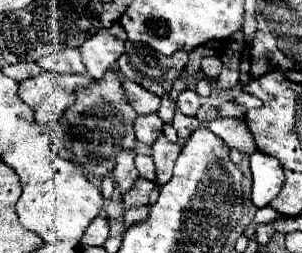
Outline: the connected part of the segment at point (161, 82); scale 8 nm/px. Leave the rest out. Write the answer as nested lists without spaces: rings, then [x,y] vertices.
[[[126,43],[124,55],[118,59],[118,69],[144,89],[164,95],[170,93],[172,81],[182,73],[188,61],[188,53],[176,51],[174,55],[162,55],[144,43]]]

